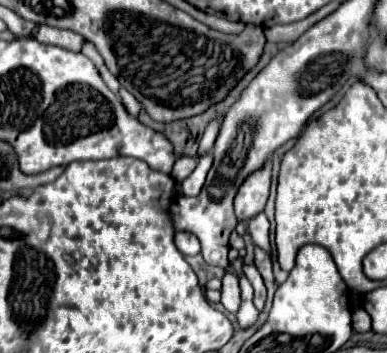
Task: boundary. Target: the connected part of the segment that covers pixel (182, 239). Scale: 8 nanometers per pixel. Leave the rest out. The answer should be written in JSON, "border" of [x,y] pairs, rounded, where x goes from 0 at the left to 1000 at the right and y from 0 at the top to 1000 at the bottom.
{"border":[[[457,657],[452,697],[468,720],[514,720],[519,714],[519,691],[494,657]]]}

